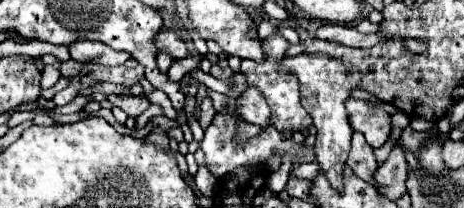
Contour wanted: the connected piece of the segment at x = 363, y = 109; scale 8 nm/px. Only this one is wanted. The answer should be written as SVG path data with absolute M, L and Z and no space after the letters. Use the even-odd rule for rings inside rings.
M357 99L347 101L347 111L349 111L351 127L355 131L361 131L373 149L381 147L389 139L391 115L387 111Z

